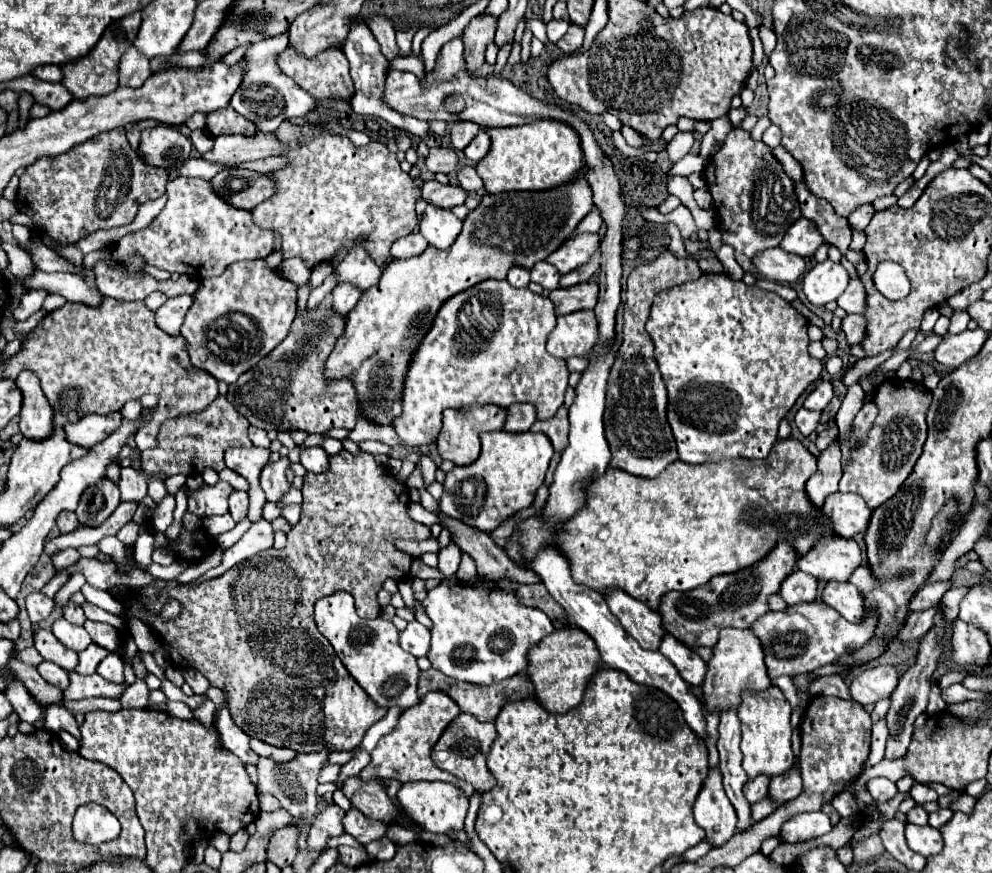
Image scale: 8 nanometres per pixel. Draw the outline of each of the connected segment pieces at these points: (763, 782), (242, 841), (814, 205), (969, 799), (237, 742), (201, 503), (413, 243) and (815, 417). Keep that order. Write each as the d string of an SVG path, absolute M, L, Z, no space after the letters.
M760 776L760 778L748 780L748 782L744 784L744 798L748 800L748 804L756 804L756 802L760 802L760 800L766 796L766 792L768 792L768 782L770 782L770 778Z
M236 832L232 838L230 838L230 850L232 852L242 852L244 850L244 846L246 846L246 842L248 842L248 832Z
M796 182L796 196L800 200L802 216L812 220L818 226L818 230L826 242L838 246L842 255L840 262L848 270L850 277L859 277L854 265L844 257L850 248L850 238L852 238L852 228L850 228L848 218L838 216L832 210L832 206L828 206L828 202L824 202L824 198L816 198L806 186L802 186L802 182Z
M962 792L962 796L956 800L956 802L952 802L950 804L950 808L954 810L954 812L966 812L966 814L970 814L972 810L974 810L974 804L976 804L976 798L974 796L970 796L970 794L966 794L966 792Z
M222 702L222 706L216 710L216 724L214 726L220 732L224 748L234 752L242 762L250 762L250 764L258 762L258 756L248 746L250 738L232 722L232 716L228 714L228 704L226 702Z
M218 482L214 486L202 486L196 492L190 492L188 498L188 510L196 514L198 518L214 516L214 514L226 514L228 512L228 496L232 492L232 486L228 482Z
M414 230L414 234L408 234L404 238L398 238L392 248L390 248L390 254L392 258L410 258L410 256L416 256L420 252L424 252L424 248L428 246L426 238Z
M800 408L796 412L796 418L794 420L796 420L796 426L802 432L802 436L810 436L816 430L818 422L820 422L820 412L816 412L816 410L810 412L806 408Z

